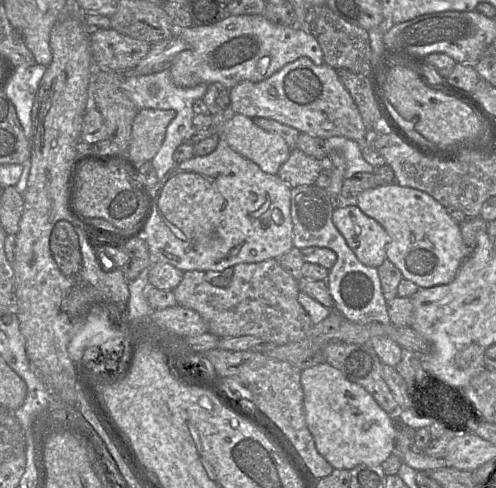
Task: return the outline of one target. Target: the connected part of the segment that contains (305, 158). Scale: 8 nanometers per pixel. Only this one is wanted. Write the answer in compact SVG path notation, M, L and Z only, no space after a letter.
M292 148L289 158L281 165L277 175L291 188L315 184L323 170L321 160Z

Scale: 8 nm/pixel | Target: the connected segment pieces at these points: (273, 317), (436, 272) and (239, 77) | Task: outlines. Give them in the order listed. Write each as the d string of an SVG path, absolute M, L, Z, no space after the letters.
M267 259L259 263L239 263L222 271L187 271L173 293L178 305L198 312L210 333L219 338L251 335L276 345L302 340L314 325L309 314L298 301L298 281L277 261Z
M393 182L364 190L357 196L357 205L366 215L378 221L390 235L386 250L387 259L399 268L404 278L420 288L449 284L455 279L468 255L460 232L460 224L446 212L446 207L439 201L422 190Z
M264 15L229 16L208 26L177 28L176 35L191 45L169 68L172 81L180 87L214 83L230 89L242 81L261 82L300 57L324 64L321 47L310 33L298 26L275 24Z

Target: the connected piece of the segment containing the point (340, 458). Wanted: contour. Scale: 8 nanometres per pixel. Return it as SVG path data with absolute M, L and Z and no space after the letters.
M328 363L303 370L300 382L307 427L318 453L334 469L350 471L360 464L379 466L395 452L393 416L382 410L363 387L349 381Z

